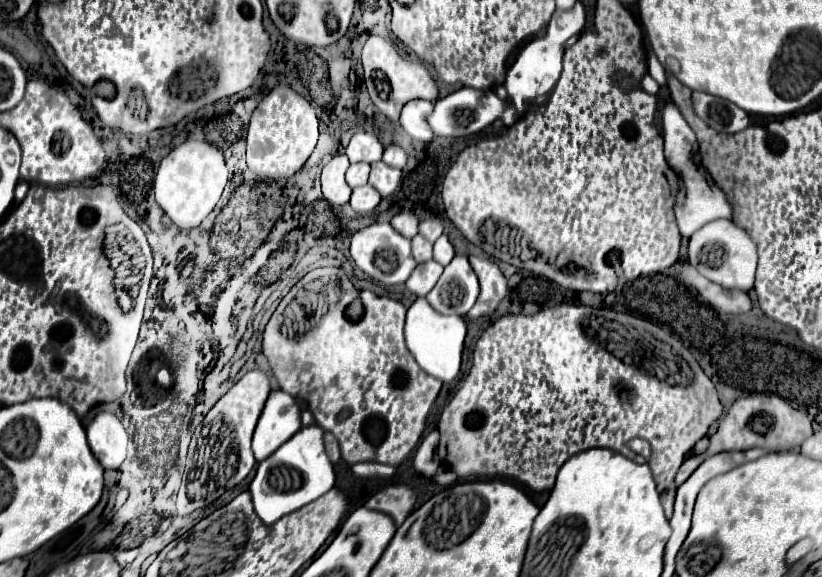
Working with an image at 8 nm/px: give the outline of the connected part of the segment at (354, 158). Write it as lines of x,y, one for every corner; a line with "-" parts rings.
366,131
356,133
350,141
350,145
346,147
346,155
350,159
350,165
356,165
358,161
364,161
366,165
371,167
371,164
368,163
380,161
382,151
384,151
384,147
378,141
378,137
374,133
366,133

